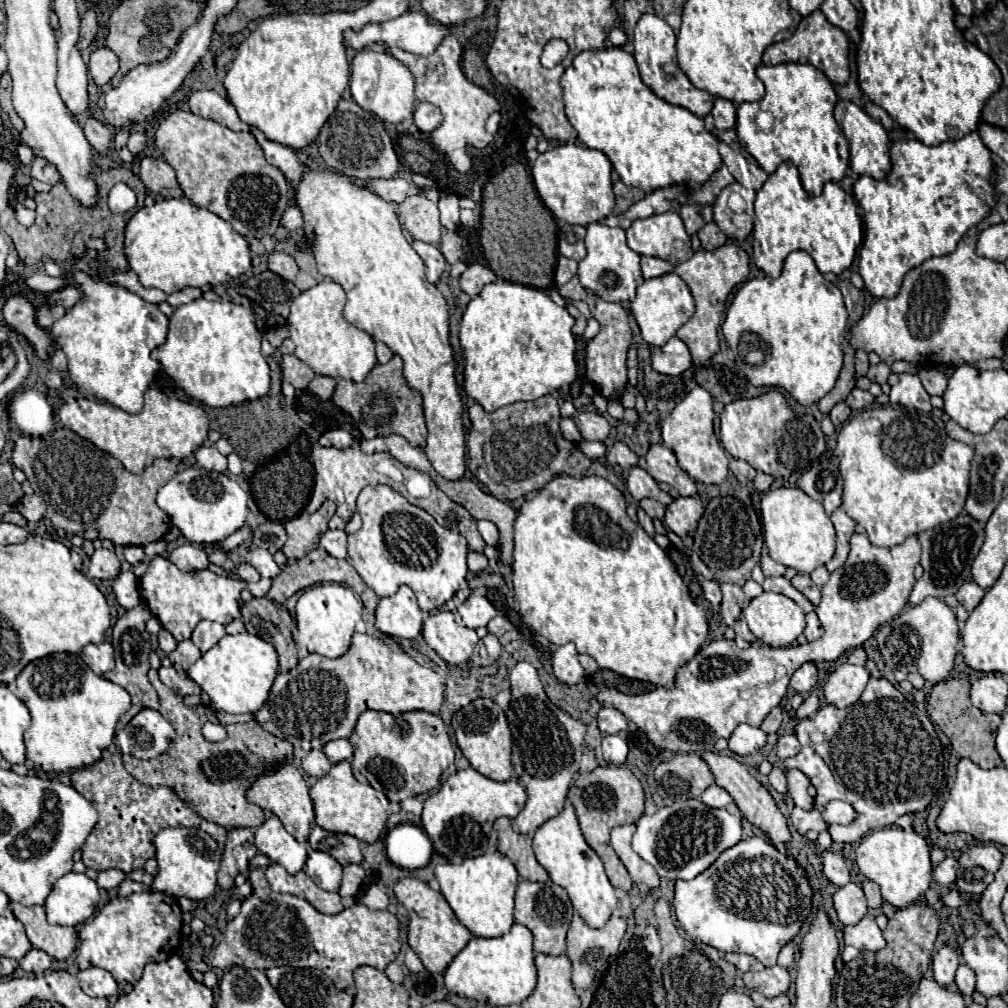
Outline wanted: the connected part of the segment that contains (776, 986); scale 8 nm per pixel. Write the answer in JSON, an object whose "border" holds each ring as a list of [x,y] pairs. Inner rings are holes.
{"border":[[[778,964],[772,968],[764,968],[760,972],[744,972],[742,980],[746,988],[756,990],[766,998],[776,998],[780,994],[786,994],[790,988],[790,974],[786,968]]]}

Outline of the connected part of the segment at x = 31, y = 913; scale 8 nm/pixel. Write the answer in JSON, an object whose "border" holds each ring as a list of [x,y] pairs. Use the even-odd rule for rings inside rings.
{"border":[[[10,902],[14,916],[24,924],[26,936],[34,948],[44,950],[56,960],[66,960],[78,942],[78,934],[70,926],[52,926],[46,920],[44,906],[22,906],[18,902]]]}

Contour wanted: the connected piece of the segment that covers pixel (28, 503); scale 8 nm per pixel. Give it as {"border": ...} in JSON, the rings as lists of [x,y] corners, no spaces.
{"border":[[[32,494],[32,496],[24,496],[20,500],[20,504],[16,504],[18,512],[28,520],[28,522],[38,522],[44,518],[46,514],[46,500],[38,494]]]}

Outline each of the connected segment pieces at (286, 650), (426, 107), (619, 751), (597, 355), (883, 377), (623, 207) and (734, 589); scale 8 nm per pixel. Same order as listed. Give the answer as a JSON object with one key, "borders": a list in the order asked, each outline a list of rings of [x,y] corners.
{"borders":[[[[252,598],[242,604],[242,620],[250,634],[270,642],[280,656],[280,672],[288,672],[298,664],[296,644],[292,640],[292,616],[286,606],[268,598]]],[[[420,102],[416,106],[416,112],[414,112],[414,122],[422,132],[434,132],[440,126],[442,116],[440,116],[440,110],[434,104]]],[[[604,736],[602,738],[602,752],[604,752],[604,760],[608,764],[624,764],[626,762],[626,754],[628,754],[627,741],[622,736]]],[[[576,276],[568,284],[560,286],[558,292],[564,298],[572,298],[572,300],[578,298],[578,300],[588,302],[592,316],[600,322],[600,332],[586,346],[586,378],[592,384],[596,384],[598,390],[606,398],[620,398],[622,392],[624,392],[624,386],[628,382],[628,378],[626,378],[626,352],[628,352],[628,346],[632,344],[632,330],[630,330],[630,324],[628,324],[626,310],[620,304],[606,302],[600,296],[596,296],[594,292],[584,290]]],[[[880,362],[876,366],[870,366],[870,370],[868,370],[866,376],[870,378],[870,382],[878,382],[880,386],[884,386],[886,380],[888,380],[888,374],[890,374],[890,366],[884,364],[884,362]]],[[[620,180],[614,182],[614,194],[616,194],[616,206],[614,206],[614,214],[622,214],[626,212],[632,204],[636,204],[638,200],[642,200],[646,194],[640,188],[630,188],[624,186]]],[[[722,584],[720,588],[722,588],[722,596],[724,596],[720,614],[722,614],[722,620],[732,628],[744,606],[744,592],[736,584]]]]}

